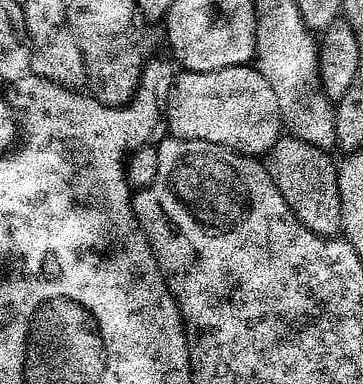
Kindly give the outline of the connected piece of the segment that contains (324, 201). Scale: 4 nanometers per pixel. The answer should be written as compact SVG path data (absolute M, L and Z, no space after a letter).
M281 137L271 152L275 178L289 207L306 227L318 233L324 232L324 227L332 223L340 224L343 213L343 201L339 193L339 163L329 155L332 154L326 148L307 145L307 141L292 137Z

